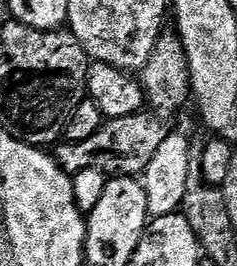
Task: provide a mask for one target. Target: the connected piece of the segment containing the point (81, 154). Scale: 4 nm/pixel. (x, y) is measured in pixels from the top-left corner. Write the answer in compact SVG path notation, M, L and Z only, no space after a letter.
M137 113L119 119L107 118L102 128L92 133L92 137L88 137L88 141L63 142L57 148L59 151L58 155L56 154L56 162L71 177L84 170L96 170L107 177L141 176L146 170L148 161L152 161L156 149L160 149L160 145L166 140L168 134L166 123L165 118L154 113Z

